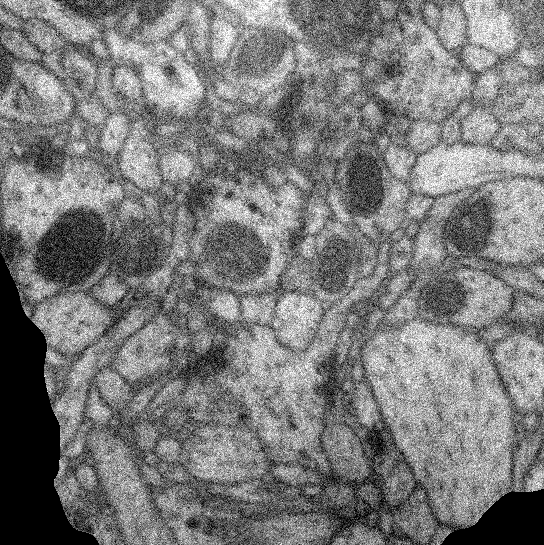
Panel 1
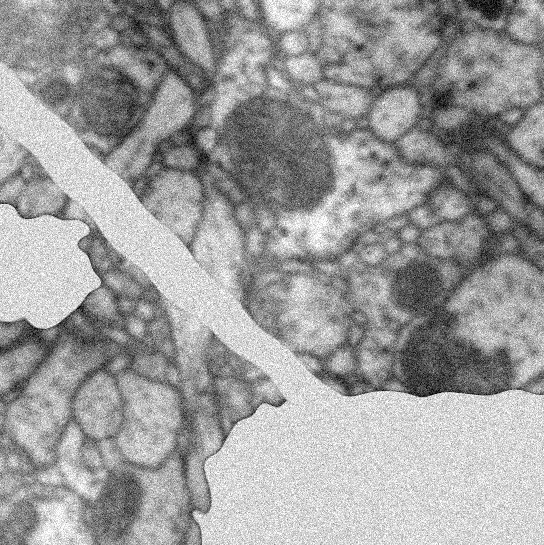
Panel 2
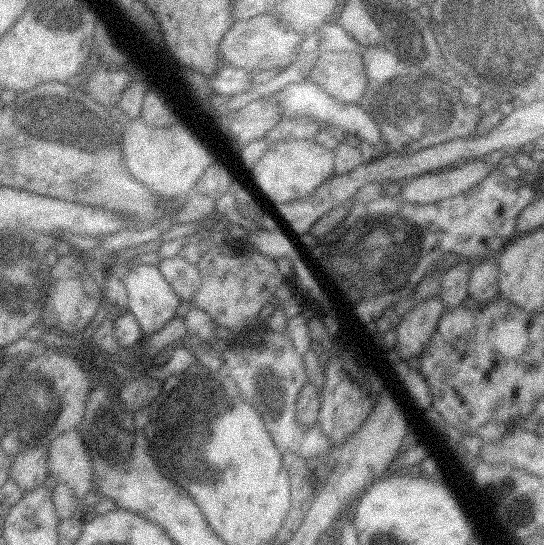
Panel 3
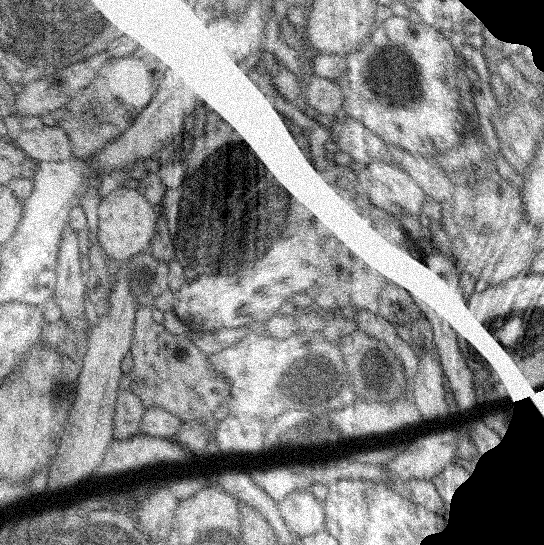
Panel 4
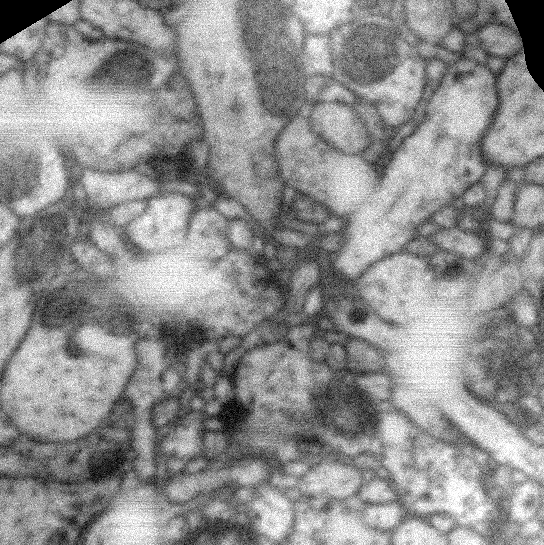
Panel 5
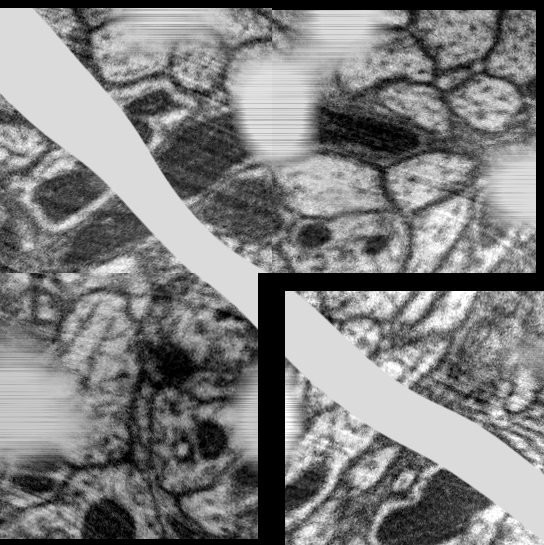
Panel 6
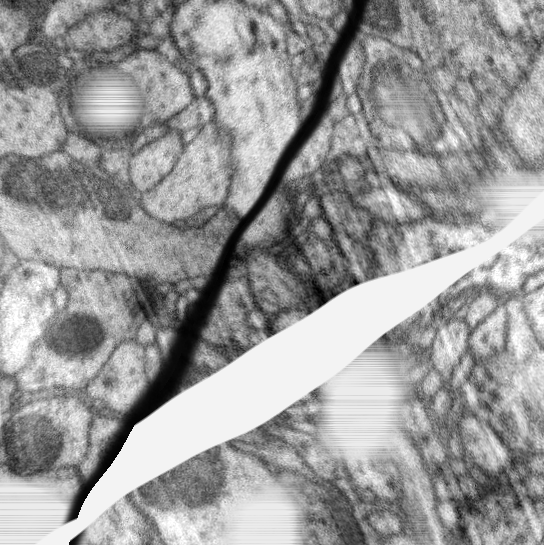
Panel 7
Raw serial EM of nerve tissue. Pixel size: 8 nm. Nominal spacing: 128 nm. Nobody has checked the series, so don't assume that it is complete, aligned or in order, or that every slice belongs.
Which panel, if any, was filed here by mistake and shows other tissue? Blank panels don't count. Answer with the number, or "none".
6

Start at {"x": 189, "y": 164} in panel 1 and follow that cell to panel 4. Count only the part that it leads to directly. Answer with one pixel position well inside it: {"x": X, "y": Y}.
{"x": 389, "y": 187}

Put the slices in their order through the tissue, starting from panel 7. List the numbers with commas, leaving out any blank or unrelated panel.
7, 5, 3, 2, 4, 1

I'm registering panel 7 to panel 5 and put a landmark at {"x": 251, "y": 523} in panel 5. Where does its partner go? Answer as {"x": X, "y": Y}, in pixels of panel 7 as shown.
{"x": 469, "y": 473}

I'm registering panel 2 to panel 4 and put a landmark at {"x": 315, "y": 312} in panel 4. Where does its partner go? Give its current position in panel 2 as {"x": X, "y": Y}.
{"x": 389, "y": 235}

